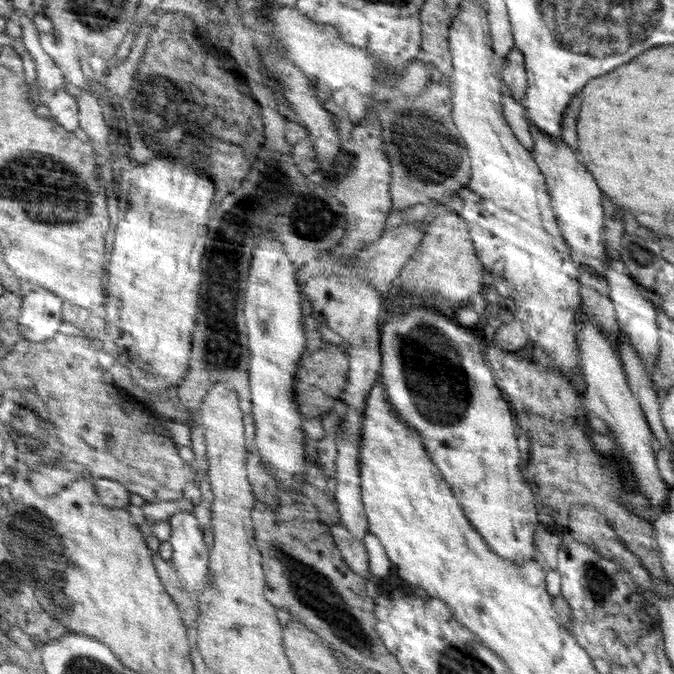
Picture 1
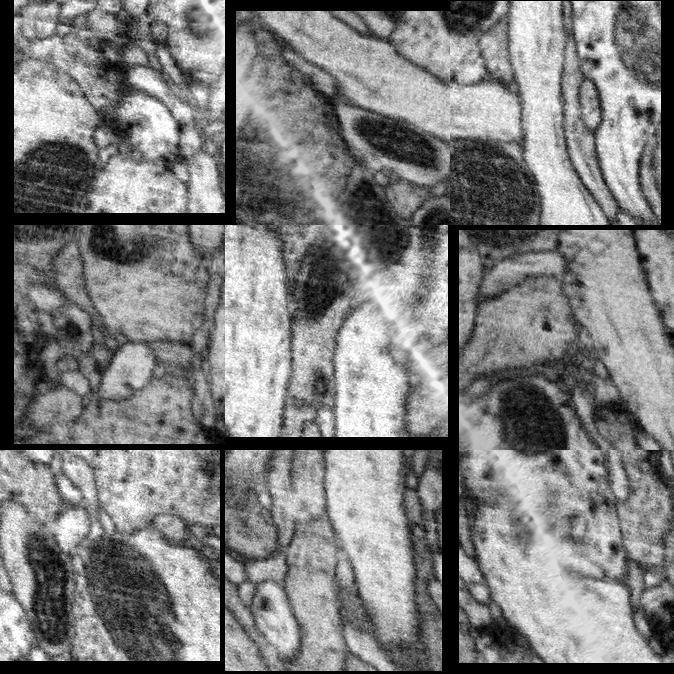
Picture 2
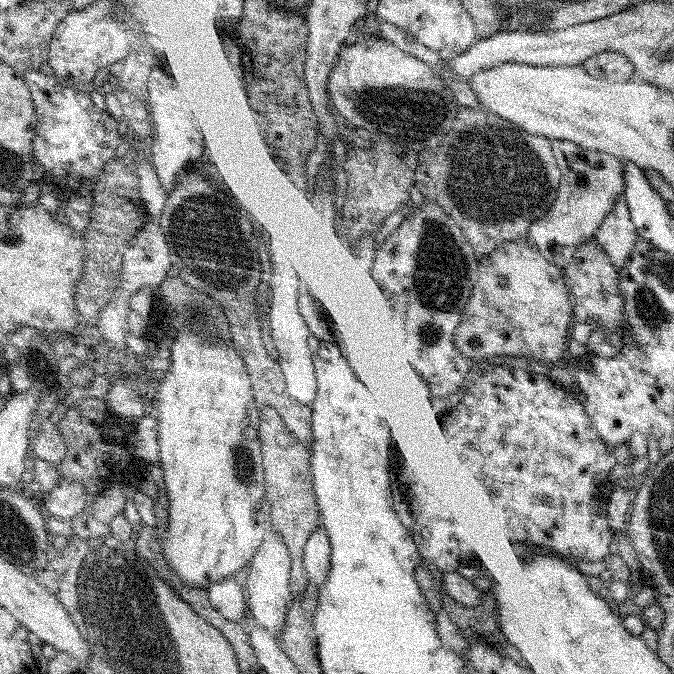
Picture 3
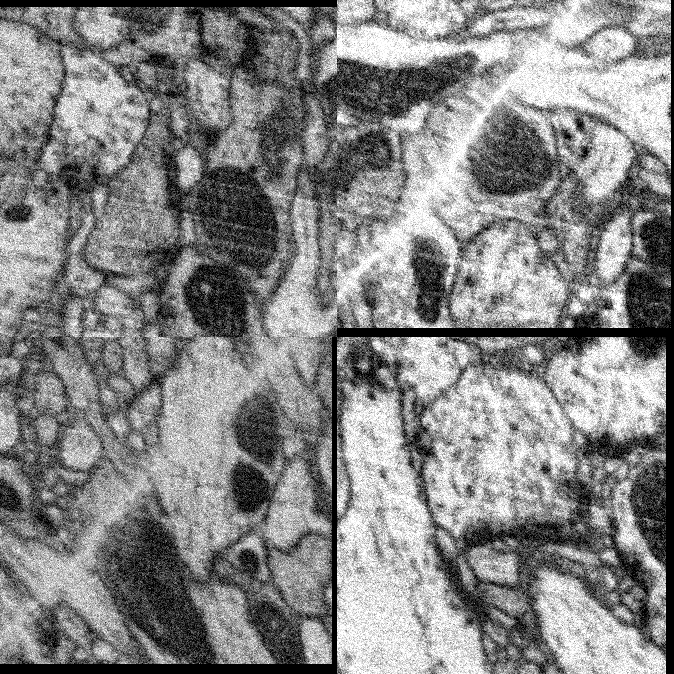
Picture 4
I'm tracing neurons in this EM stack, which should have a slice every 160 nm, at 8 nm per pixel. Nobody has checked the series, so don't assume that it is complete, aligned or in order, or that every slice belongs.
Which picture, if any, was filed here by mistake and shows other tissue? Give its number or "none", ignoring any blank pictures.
none

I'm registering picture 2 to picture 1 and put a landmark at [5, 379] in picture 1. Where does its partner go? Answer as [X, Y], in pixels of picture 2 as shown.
[106, 420]

